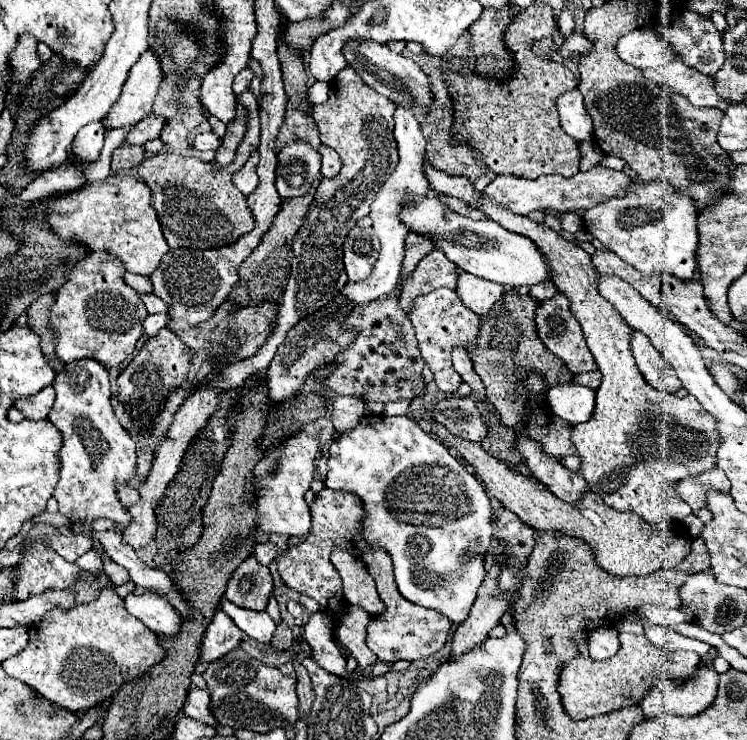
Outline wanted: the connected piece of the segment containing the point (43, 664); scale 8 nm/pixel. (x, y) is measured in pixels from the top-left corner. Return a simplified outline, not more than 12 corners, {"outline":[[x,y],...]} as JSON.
{"outline":[[114,587],[48,611],[6,675],[68,711],[164,659]]}

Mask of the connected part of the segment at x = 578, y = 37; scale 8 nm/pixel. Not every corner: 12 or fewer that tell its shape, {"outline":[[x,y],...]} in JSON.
{"outline":[[584,33],[566,37],[558,53],[566,59],[572,53],[588,53]]}

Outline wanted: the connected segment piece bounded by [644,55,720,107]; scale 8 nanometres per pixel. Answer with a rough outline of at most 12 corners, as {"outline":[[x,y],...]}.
{"outline":[[678,55],[644,77],[696,107],[720,107],[714,79]]}

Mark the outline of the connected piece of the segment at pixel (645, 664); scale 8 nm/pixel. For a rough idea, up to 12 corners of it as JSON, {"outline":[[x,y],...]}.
{"outline":[[620,633],[612,659],[576,655],[556,691],[572,721],[638,705],[682,683],[698,653]]}

